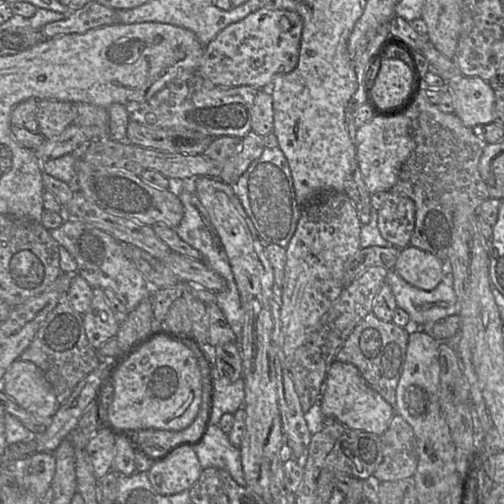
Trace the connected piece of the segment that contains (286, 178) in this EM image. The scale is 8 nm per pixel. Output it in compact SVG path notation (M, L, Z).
M265 148L261 156L232 185L234 194L243 206L250 230L264 245L286 247L295 233L302 208L307 202L298 201L288 161L281 149Z

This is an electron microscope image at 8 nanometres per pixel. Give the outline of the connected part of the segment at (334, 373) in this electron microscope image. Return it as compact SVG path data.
M338 360L329 367L318 404L326 421L337 421L346 427L378 436L388 429L395 413L393 406L366 382L355 365Z

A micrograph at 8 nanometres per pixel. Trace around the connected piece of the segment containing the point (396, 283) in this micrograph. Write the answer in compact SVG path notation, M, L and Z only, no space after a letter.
M394 270L388 271L386 282L391 287L398 308L406 311L415 325L425 325L450 315L459 315L459 302L454 292L451 272L444 274L440 283L430 291L409 284Z

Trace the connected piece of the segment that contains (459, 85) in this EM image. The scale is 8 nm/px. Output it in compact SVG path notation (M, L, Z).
M456 76L446 82L454 100L454 113L465 126L494 122L495 91L479 77Z

